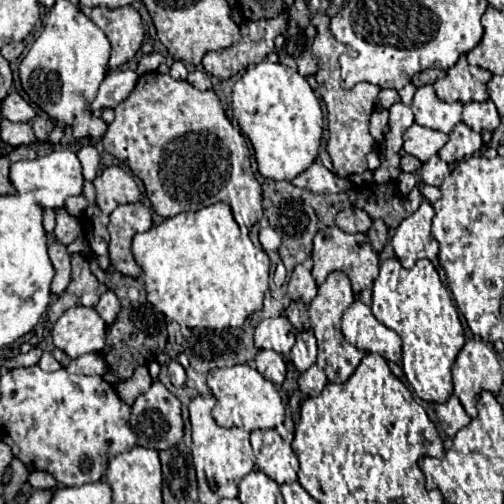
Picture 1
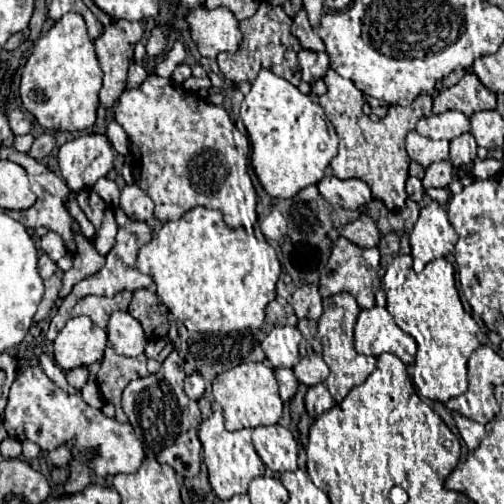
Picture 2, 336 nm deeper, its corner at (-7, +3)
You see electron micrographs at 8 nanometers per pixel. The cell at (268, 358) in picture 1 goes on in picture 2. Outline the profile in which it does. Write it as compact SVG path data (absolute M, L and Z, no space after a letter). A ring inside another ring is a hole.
M275 369L275 377L279 381L279 395L283 401L289 401L297 393L299 381L295 379L291 369Z

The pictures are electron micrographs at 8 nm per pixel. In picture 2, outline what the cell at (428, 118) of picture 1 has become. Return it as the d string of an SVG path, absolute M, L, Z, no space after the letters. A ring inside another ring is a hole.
M447 111L441 115L423 117L417 123L417 133L427 139L451 141L469 131L469 119L461 111Z

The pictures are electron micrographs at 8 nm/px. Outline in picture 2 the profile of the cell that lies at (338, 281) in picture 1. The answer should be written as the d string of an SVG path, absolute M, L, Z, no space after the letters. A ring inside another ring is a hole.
M339 293L329 299L323 299L323 315L319 319L317 339L323 345L323 359L331 369L329 379L327 379L327 387L337 403L341 403L353 387L361 385L375 371L375 363L377 363L375 357L363 357L353 347L353 327L355 327L359 311L361 309L359 309L355 297L349 293Z

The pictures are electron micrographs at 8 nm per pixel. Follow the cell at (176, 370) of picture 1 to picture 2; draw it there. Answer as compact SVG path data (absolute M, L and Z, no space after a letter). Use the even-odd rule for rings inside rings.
M193 373L193 375L189 375L185 379L185 393L193 401L199 401L203 397L203 393L205 393L205 381L203 381L203 377L199 373Z

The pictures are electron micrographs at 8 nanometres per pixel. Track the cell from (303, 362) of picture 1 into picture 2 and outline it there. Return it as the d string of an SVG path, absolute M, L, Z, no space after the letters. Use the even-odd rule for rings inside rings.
M309 353L307 357L303 357L297 363L297 367L293 369L293 373L299 379L299 383L303 383L307 387L313 387L317 383L325 383L325 379L329 375L329 367L327 367L327 363L323 361L321 355Z

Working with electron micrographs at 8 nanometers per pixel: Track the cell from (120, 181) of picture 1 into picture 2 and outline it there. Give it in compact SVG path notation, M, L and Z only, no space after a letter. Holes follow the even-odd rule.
M137 185L123 187L119 207L125 211L129 219L135 219L135 221L147 221L153 217L153 201Z

